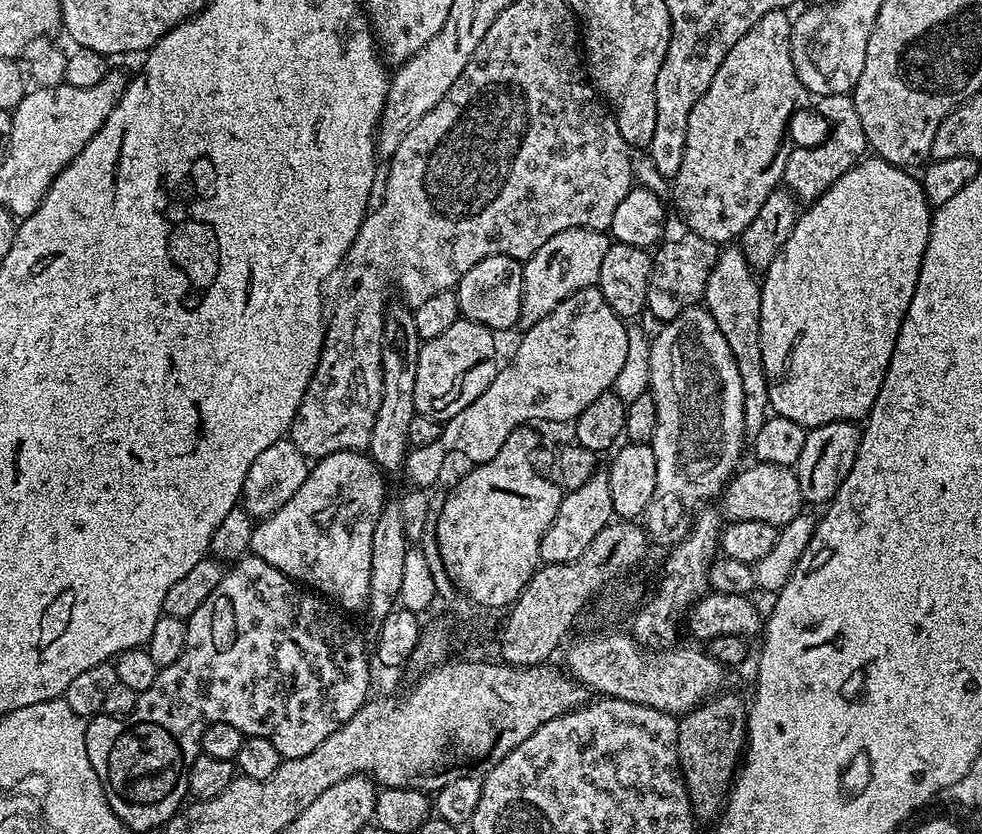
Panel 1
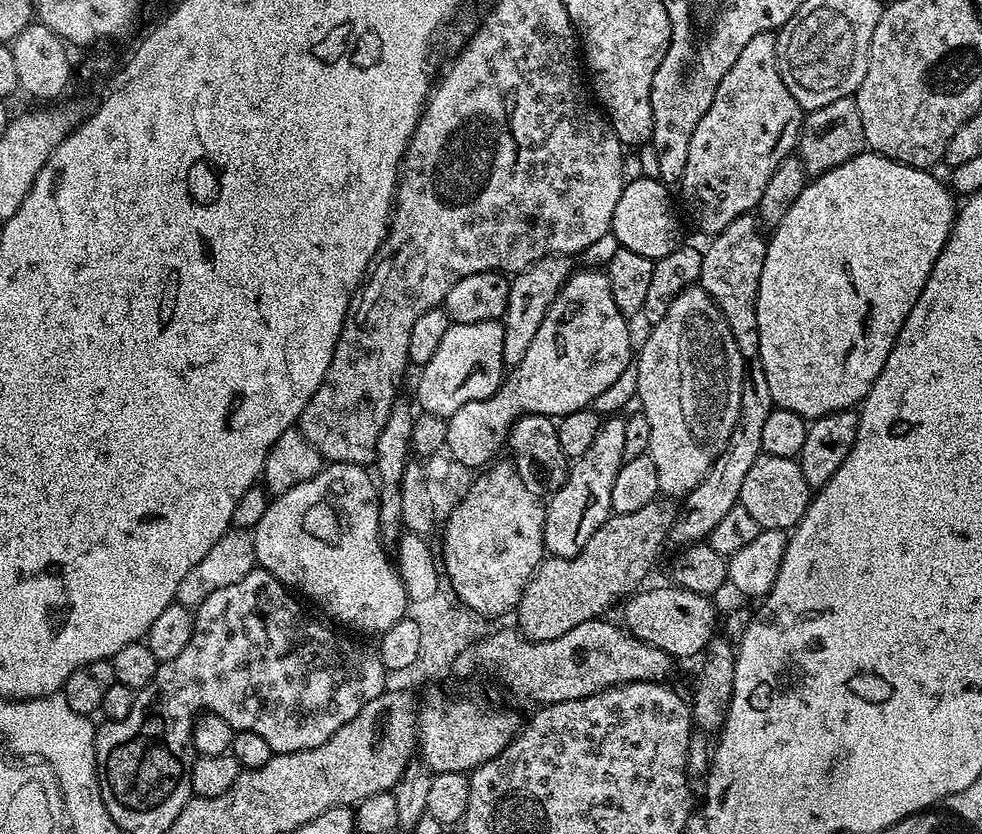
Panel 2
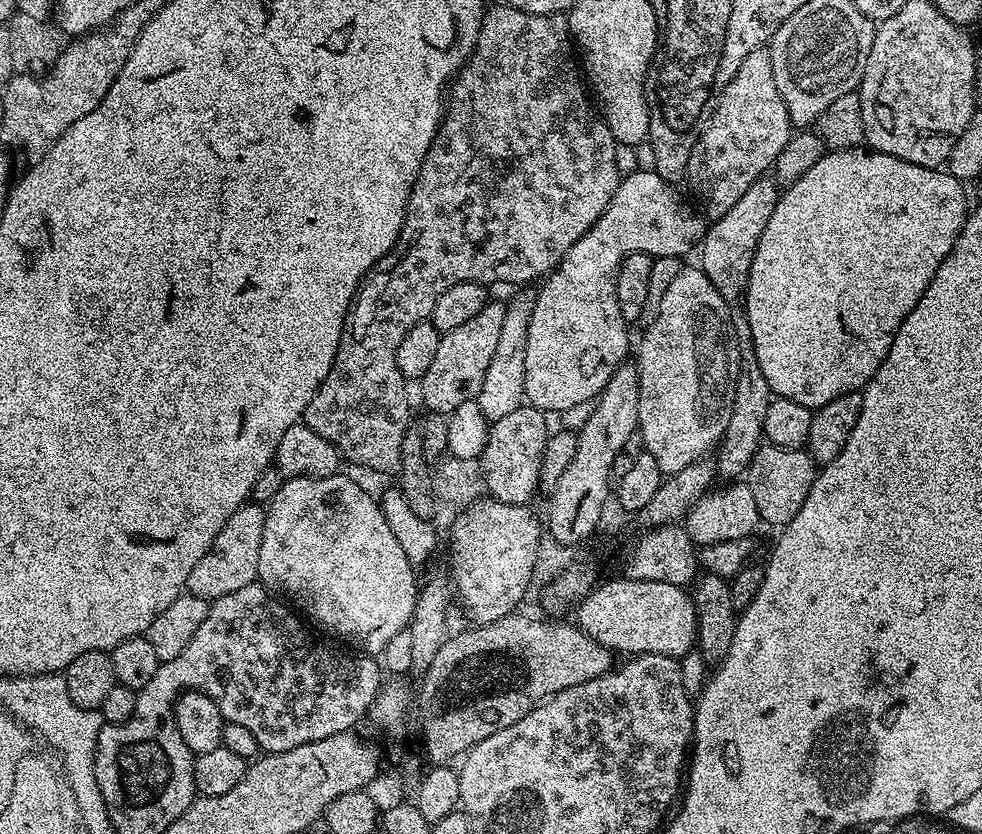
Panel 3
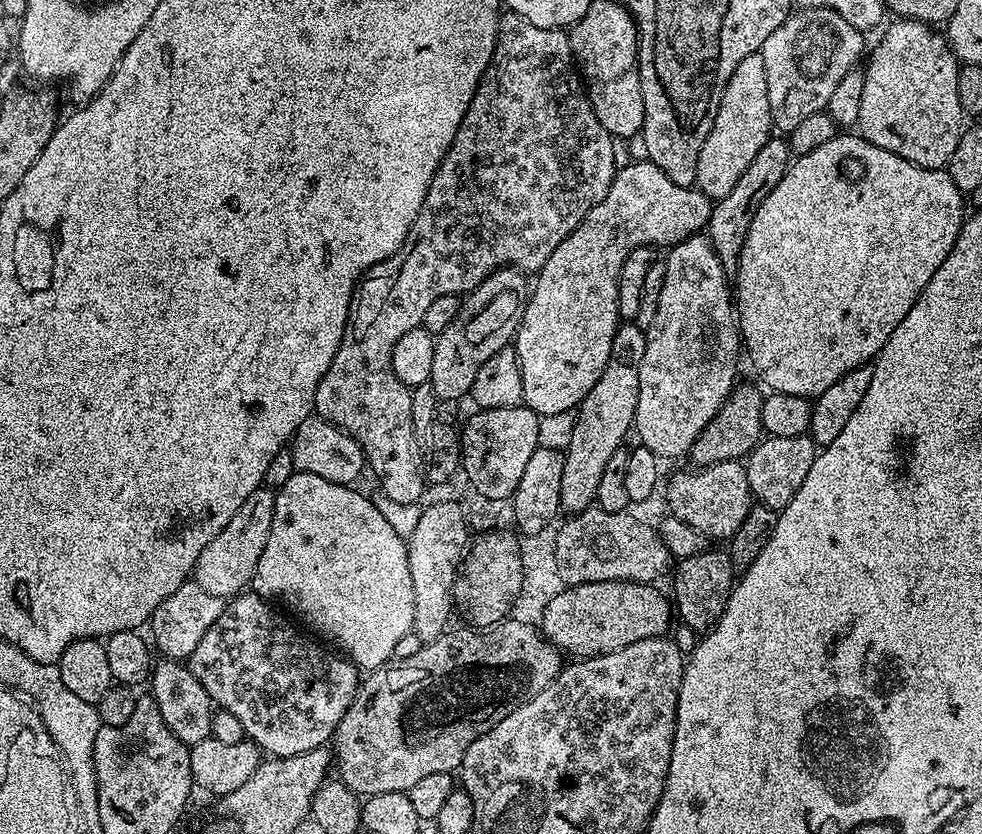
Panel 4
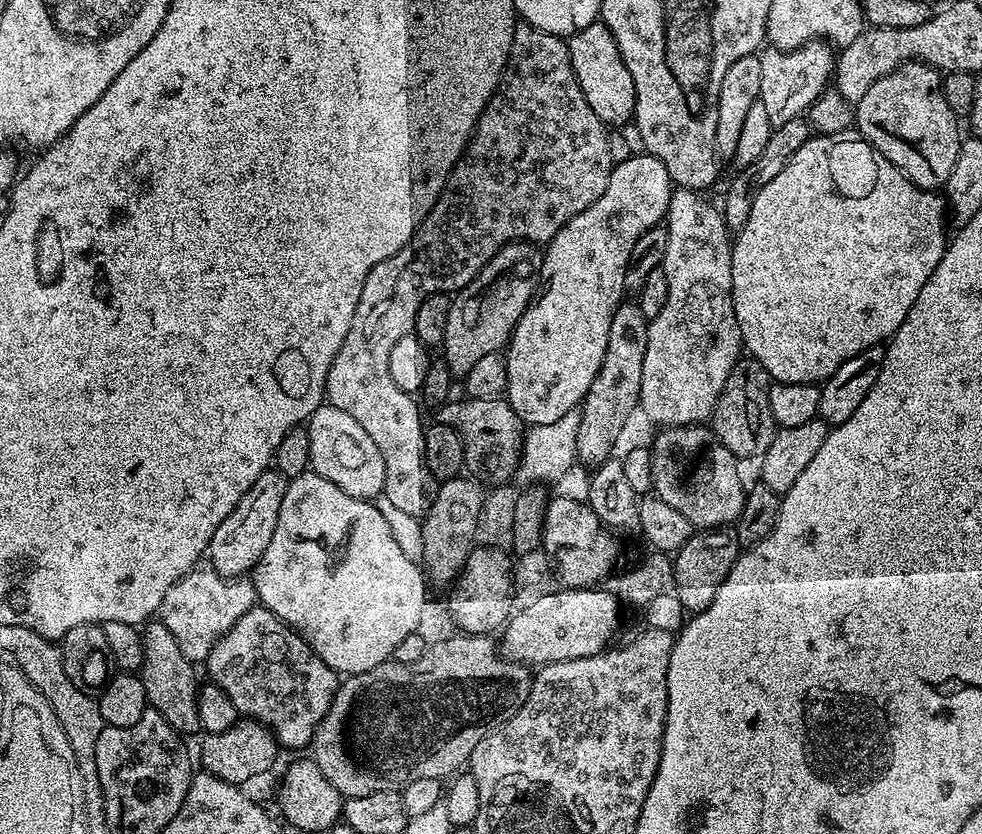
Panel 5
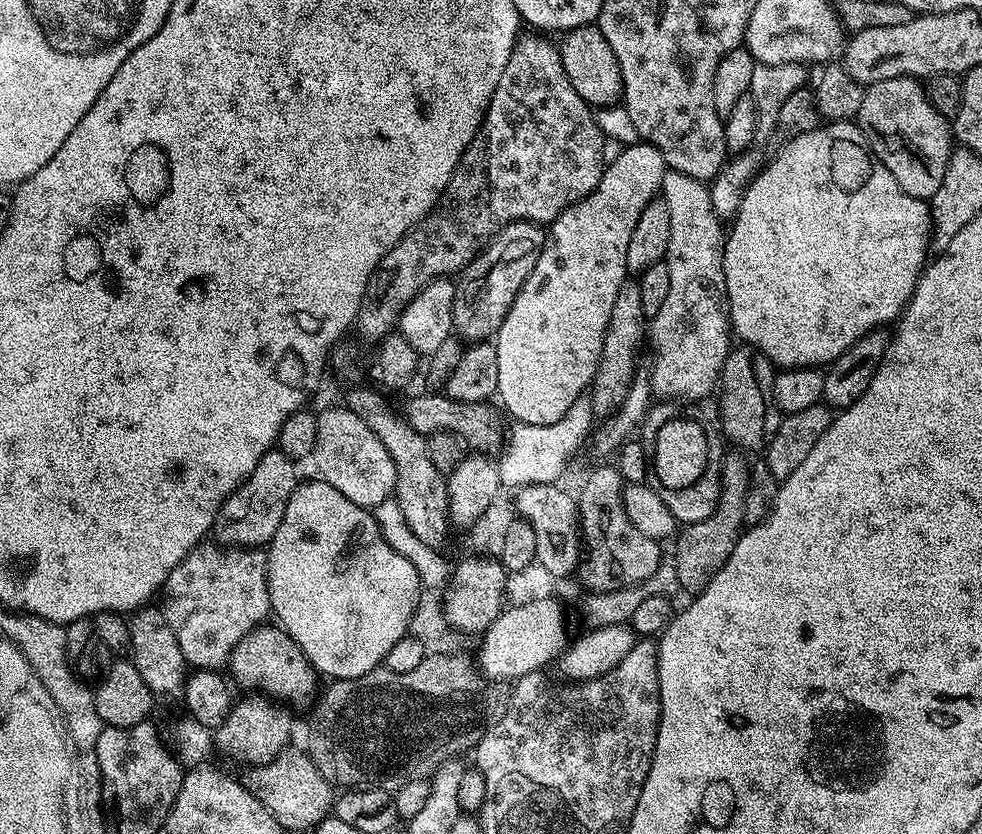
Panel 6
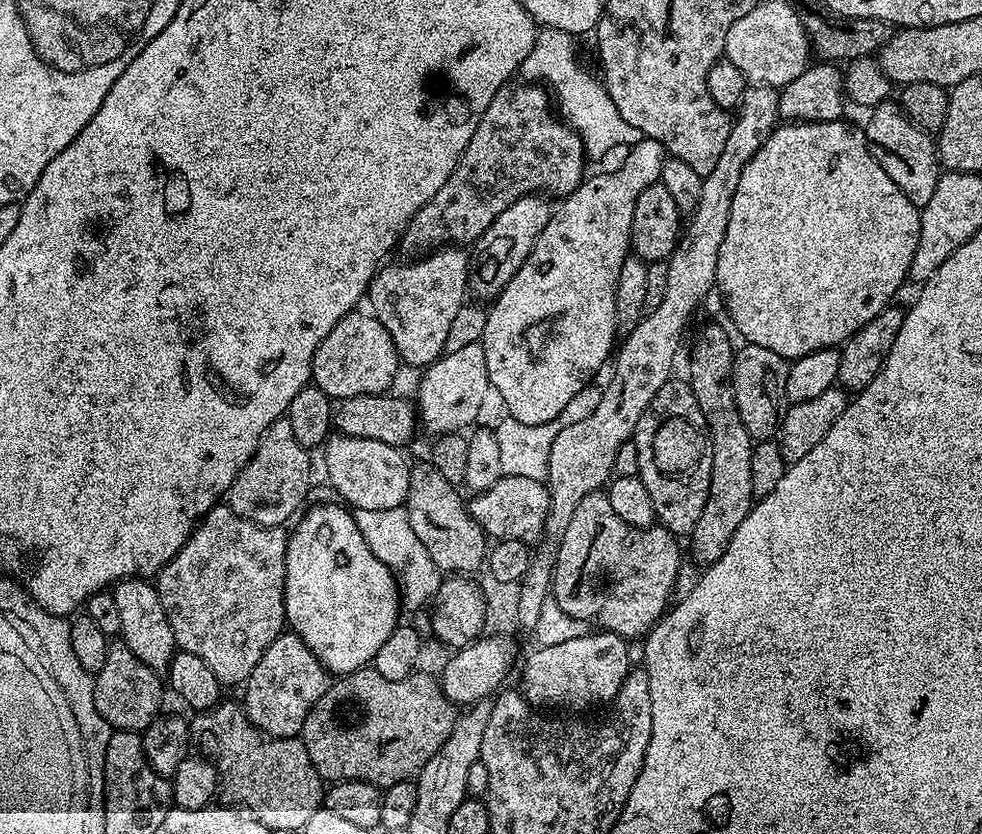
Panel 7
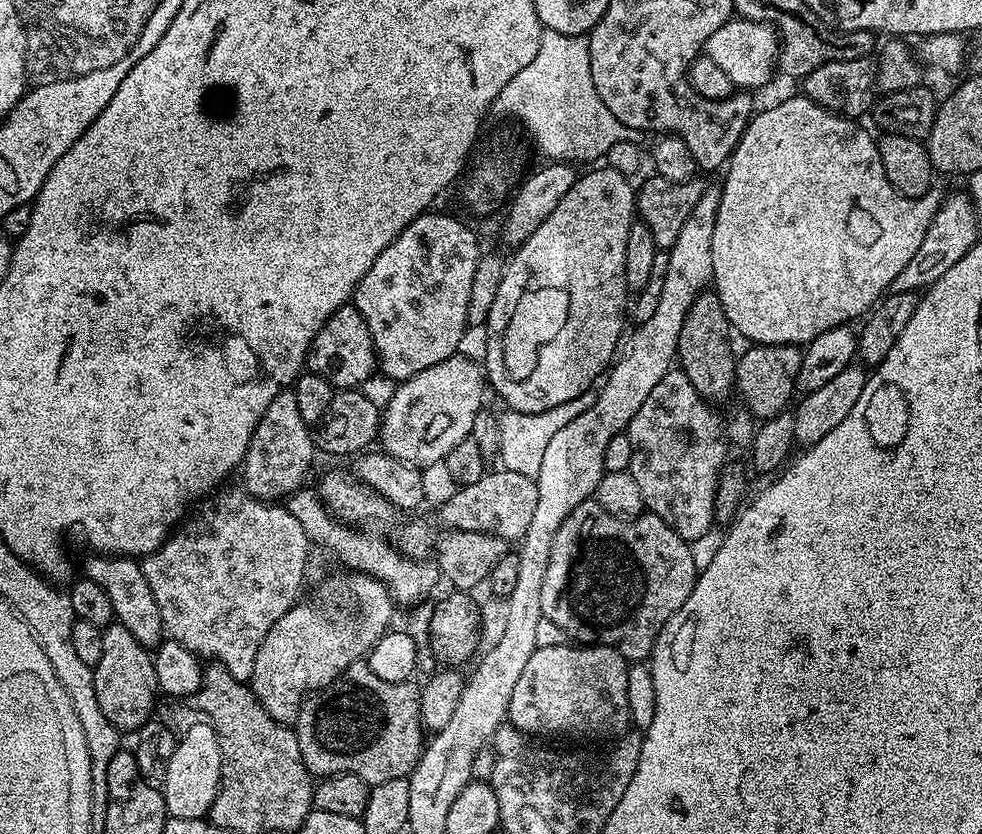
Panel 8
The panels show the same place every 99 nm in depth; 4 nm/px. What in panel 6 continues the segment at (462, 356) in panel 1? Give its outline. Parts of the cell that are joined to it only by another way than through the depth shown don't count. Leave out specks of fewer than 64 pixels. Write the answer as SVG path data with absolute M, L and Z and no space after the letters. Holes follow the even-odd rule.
M514 220L506 225L485 248L481 248L472 261L459 273L455 281L453 329L465 341L484 342L495 337L506 314L511 310L514 298L522 290L530 270L540 257L546 232L530 220Z

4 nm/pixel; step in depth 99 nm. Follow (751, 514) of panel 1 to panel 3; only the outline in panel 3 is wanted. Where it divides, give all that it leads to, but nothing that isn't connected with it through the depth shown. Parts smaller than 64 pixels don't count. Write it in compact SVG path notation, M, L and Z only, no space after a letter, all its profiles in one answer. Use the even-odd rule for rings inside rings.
M770 443L760 447L747 470L746 483L754 494L761 521L765 525L774 524L777 528L792 521L802 508L810 486L816 480L817 471L815 460L805 449L782 448Z

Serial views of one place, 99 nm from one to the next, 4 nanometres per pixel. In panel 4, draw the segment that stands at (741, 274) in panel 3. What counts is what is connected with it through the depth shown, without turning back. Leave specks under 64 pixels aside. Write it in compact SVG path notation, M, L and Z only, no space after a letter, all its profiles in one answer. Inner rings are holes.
M770 138L766 142L766 146L762 146L762 150L758 150L758 158L754 158L754 162L750 162L746 174L742 174L742 178L738 178L734 190L730 190L730 194L726 194L726 198L713 203L712 217L708 220L706 235L708 241L714 246L725 272L735 273L736 266L740 262L740 251L746 242L746 234L750 230L750 222L754 222L754 214L758 210L758 206L762 206L766 194L770 194L770 190L774 190L774 186L778 186L778 182L782 182L793 156L794 153L788 147L787 139Z

